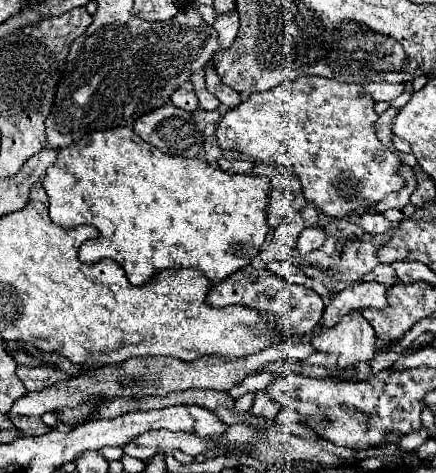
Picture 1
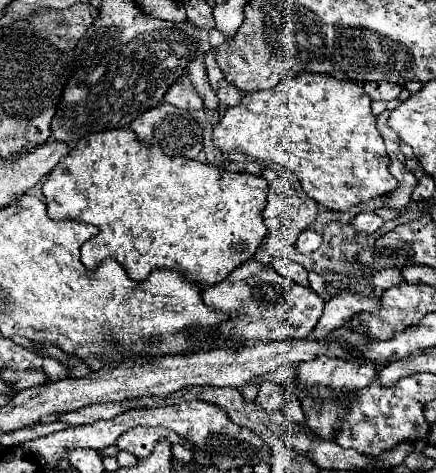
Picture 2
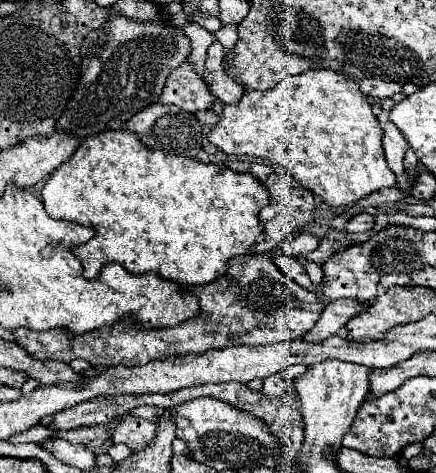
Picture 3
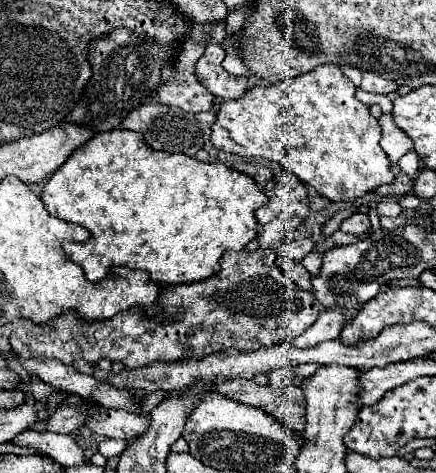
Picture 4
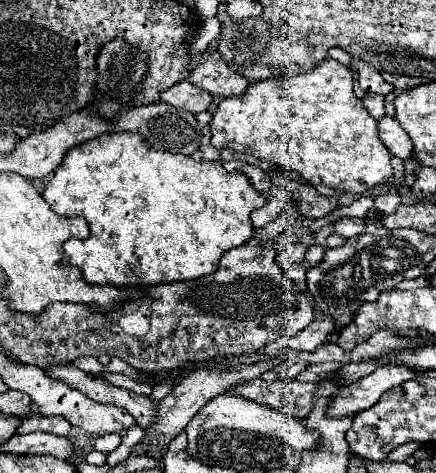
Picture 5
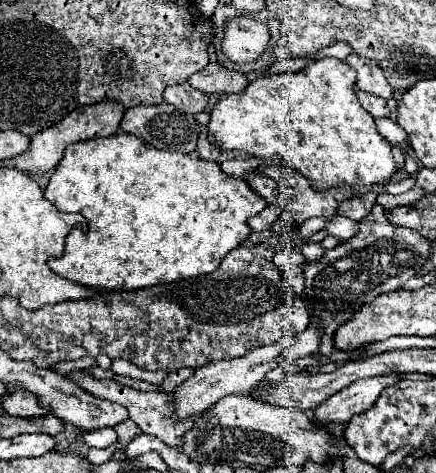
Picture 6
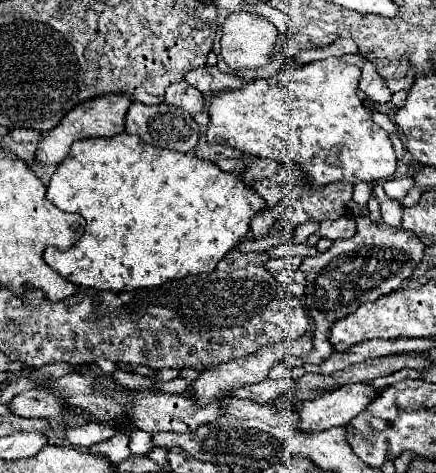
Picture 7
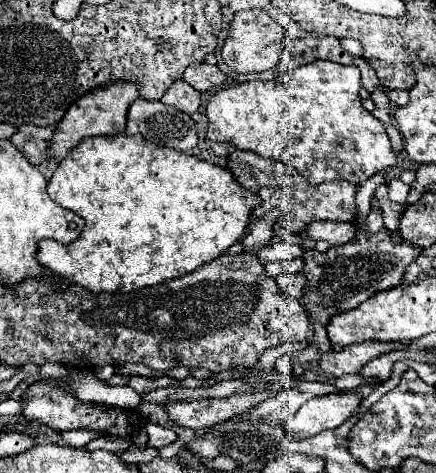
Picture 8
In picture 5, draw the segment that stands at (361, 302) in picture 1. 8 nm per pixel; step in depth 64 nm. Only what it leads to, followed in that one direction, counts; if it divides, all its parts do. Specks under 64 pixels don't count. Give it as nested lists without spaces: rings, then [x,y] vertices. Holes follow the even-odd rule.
[[[314,320],[312,324],[308,324],[302,332],[298,332],[292,338],[284,338],[284,344],[292,350],[304,350],[304,352],[312,352],[318,346],[322,346],[328,338],[328,334],[332,334],[332,320]]]

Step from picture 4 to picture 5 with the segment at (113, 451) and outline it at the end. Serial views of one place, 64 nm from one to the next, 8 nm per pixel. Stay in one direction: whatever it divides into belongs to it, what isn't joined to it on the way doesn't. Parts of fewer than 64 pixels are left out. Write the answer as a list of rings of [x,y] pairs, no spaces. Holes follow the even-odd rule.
[[[104,434],[104,436],[94,438],[94,450],[100,450],[104,454],[116,450],[118,444],[120,444],[120,436],[118,434]]]

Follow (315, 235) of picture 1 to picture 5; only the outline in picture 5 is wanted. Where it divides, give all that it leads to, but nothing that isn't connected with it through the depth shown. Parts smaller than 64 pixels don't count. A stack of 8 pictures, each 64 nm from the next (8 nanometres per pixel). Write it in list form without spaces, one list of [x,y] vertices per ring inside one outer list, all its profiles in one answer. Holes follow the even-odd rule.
[[[288,244],[284,250],[282,250],[282,254],[280,254],[280,258],[286,258],[286,260],[290,260],[290,262],[304,262],[304,252],[306,252],[306,244]]]

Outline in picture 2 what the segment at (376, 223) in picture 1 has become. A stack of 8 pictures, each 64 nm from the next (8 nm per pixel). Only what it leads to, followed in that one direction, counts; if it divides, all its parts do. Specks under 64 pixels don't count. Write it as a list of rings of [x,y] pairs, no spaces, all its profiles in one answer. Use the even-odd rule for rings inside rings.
[[[360,212],[358,216],[354,216],[354,218],[350,220],[350,224],[352,224],[352,228],[354,228],[356,232],[372,234],[372,232],[376,232],[376,230],[384,224],[384,220],[382,220],[380,216],[376,216],[374,212]]]

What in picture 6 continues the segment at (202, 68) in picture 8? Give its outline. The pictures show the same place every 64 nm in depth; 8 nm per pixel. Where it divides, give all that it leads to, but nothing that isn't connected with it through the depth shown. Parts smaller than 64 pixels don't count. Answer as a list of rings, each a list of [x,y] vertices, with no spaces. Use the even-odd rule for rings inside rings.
[[[218,62],[208,64],[204,70],[192,74],[188,78],[190,86],[204,94],[232,94],[242,92],[248,84],[248,78],[240,72],[226,70]]]

